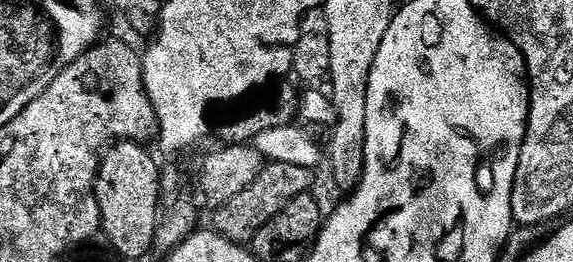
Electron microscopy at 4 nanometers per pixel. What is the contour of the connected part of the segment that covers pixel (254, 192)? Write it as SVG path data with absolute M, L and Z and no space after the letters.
M268 162L264 166L263 172L257 177L257 181L253 181L253 185L249 185L249 189L241 189L241 193L237 193L237 197L233 197L233 201L225 201L220 207L214 208L214 230L224 235L231 243L250 244L255 234L266 223L273 221L273 217L277 217L277 213L281 213L281 209L285 209L285 205L289 205L289 201L293 201L299 195L308 194L312 190L315 174L316 172L309 167Z

